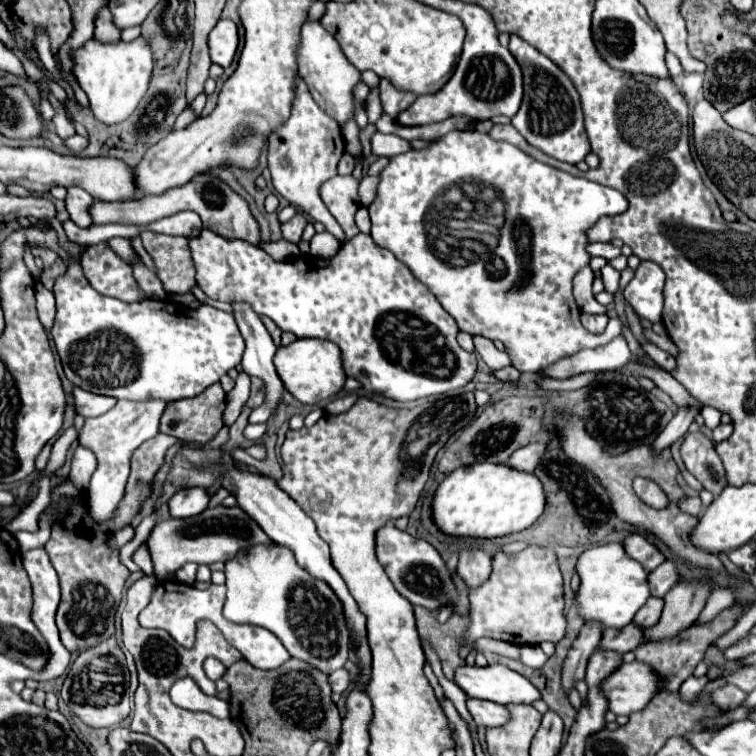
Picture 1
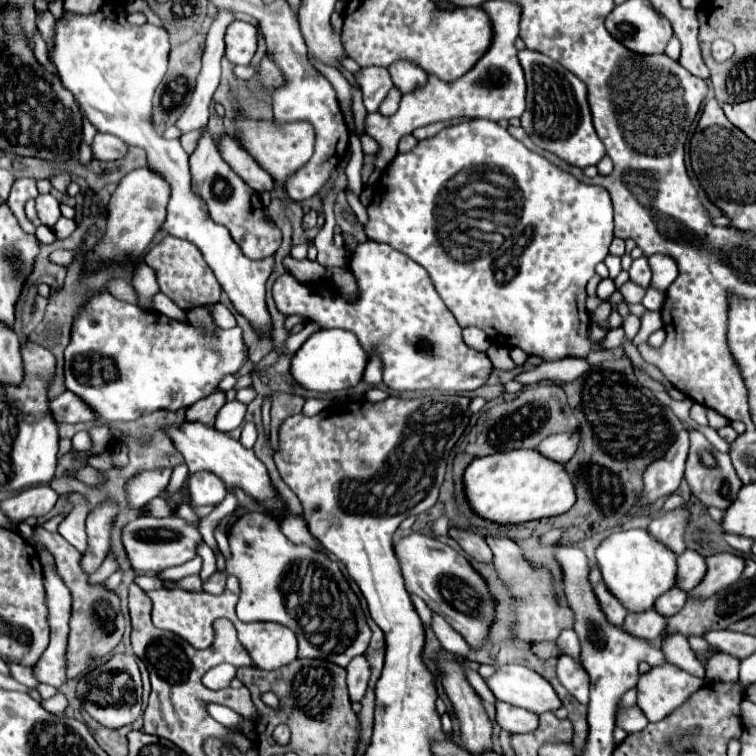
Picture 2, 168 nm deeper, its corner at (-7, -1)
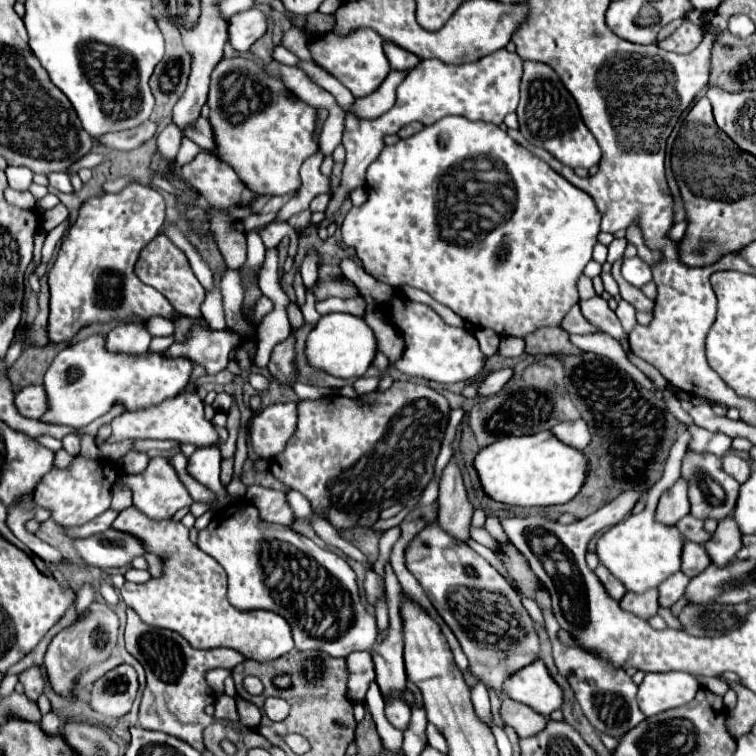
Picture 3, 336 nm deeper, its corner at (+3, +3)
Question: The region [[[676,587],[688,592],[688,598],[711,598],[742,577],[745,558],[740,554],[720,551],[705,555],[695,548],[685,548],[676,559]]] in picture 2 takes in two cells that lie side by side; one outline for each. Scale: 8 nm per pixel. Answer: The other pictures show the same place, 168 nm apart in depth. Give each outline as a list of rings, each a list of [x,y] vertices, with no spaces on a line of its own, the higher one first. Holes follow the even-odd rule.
[[[685,548],[681,556],[677,556],[676,562],[678,566],[676,587],[691,592],[707,574],[706,555],[695,548]]]
[[[729,551],[712,552],[706,555],[706,562],[707,574],[698,587],[688,592],[688,598],[711,598],[711,595],[736,583],[745,568],[745,558]]]

